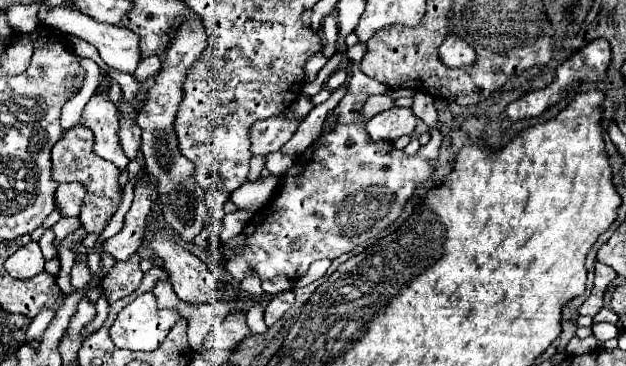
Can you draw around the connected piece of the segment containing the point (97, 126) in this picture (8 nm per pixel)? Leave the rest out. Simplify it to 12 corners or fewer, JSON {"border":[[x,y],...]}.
{"border":[[107,95],[89,99],[81,125],[95,133],[93,153],[129,165],[119,143],[119,109]]}

